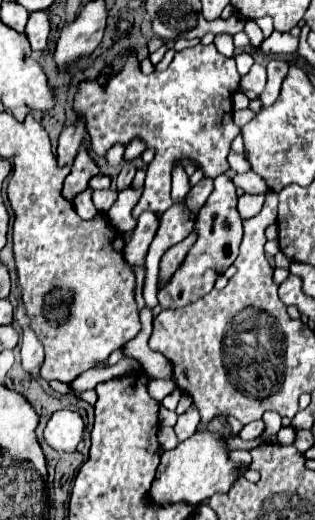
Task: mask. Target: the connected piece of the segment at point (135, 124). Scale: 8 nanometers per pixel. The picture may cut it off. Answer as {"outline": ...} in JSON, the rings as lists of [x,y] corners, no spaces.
{"outline":[[[198,43],[198,45],[192,47],[192,49],[182,49],[182,51],[178,51],[166,71],[154,71],[154,73],[150,73],[150,75],[144,75],[144,73],[140,71],[140,63],[138,63],[138,59],[136,59],[136,51],[134,51],[134,49],[130,49],[128,53],[124,53],[124,55],[120,57],[120,61],[122,61],[122,69],[120,69],[116,75],[108,77],[108,81],[106,81],[104,85],[98,83],[96,79],[94,79],[94,81],[92,81],[92,79],[86,79],[86,81],[80,81],[78,91],[76,91],[76,95],[74,95],[72,109],[74,109],[74,113],[76,113],[78,117],[84,117],[84,119],[86,119],[86,131],[88,131],[88,135],[90,135],[90,149],[92,149],[98,157],[104,157],[112,145],[116,145],[116,143],[128,145],[132,139],[140,139],[140,141],[146,145],[146,149],[154,149],[154,161],[158,161],[158,163],[170,163],[170,171],[172,171],[172,167],[174,167],[178,161],[190,159],[190,161],[194,161],[194,163],[200,165],[200,169],[204,171],[206,177],[212,177],[212,179],[214,179],[214,177],[226,173],[226,171],[228,171],[228,159],[226,159],[226,157],[228,157],[228,153],[230,153],[230,145],[232,145],[232,141],[236,139],[236,135],[240,133],[240,129],[238,129],[238,127],[234,125],[234,121],[232,121],[232,93],[234,93],[234,89],[236,89],[236,85],[238,85],[238,81],[240,81],[240,75],[238,75],[238,71],[236,71],[234,59],[220,55],[214,45],[202,45],[202,43]]]}

